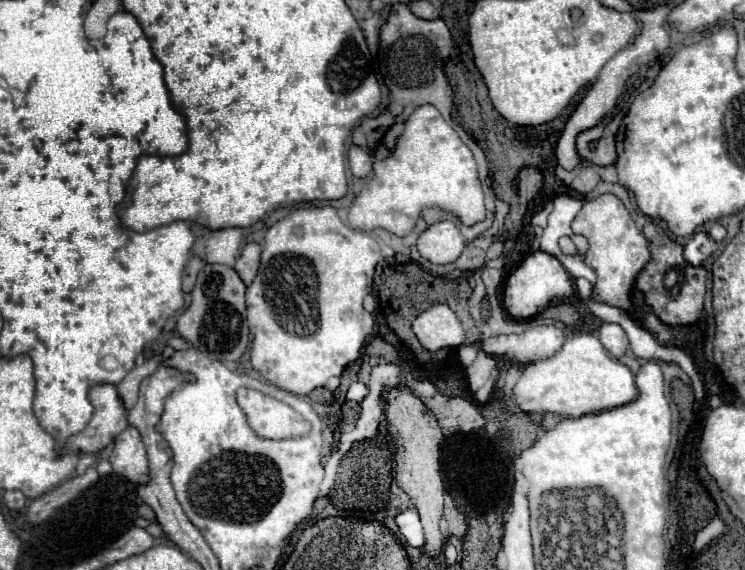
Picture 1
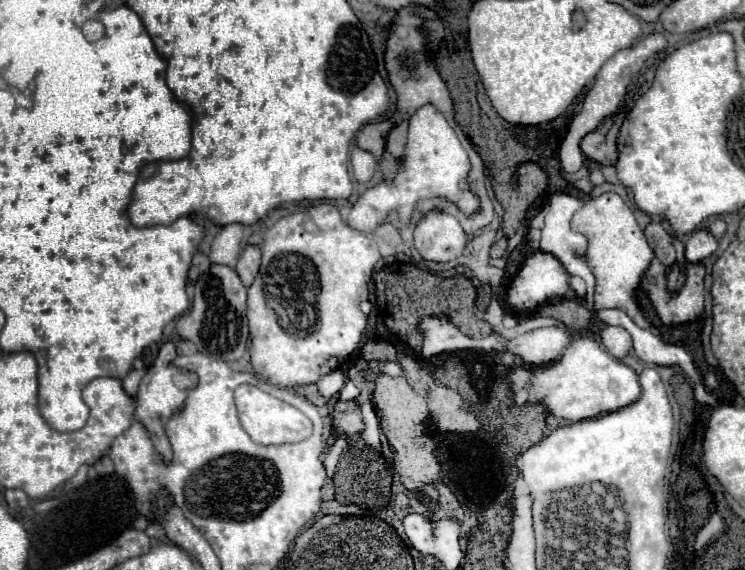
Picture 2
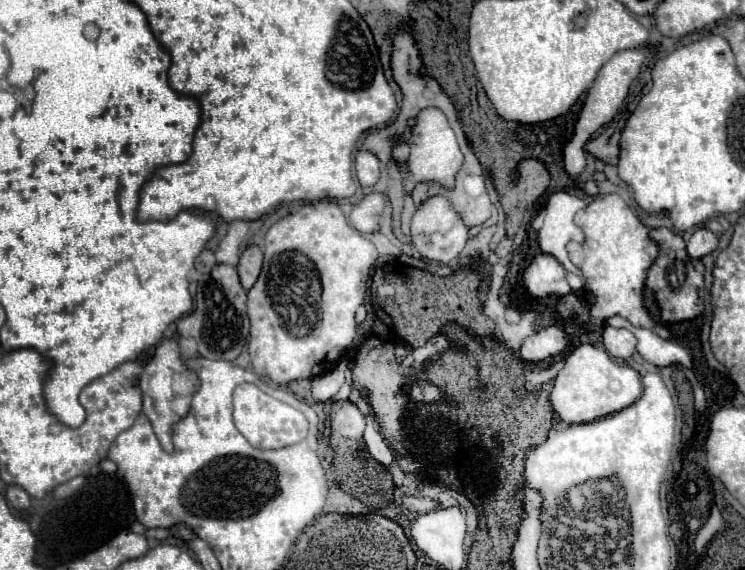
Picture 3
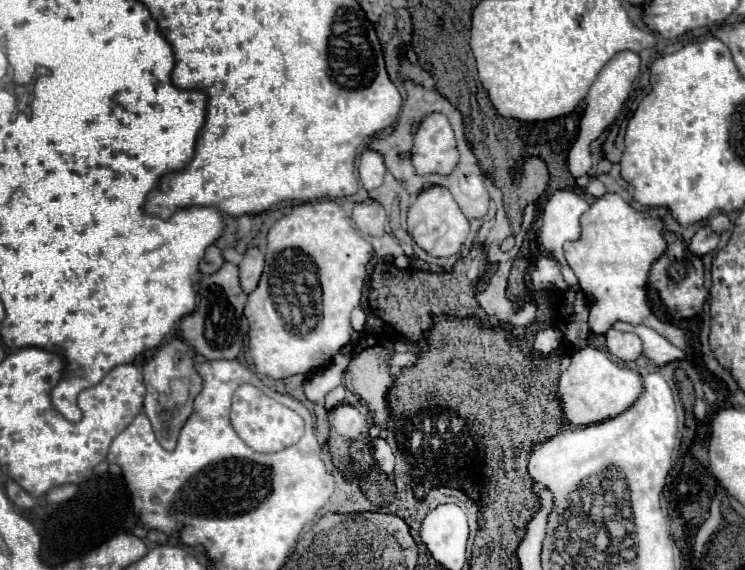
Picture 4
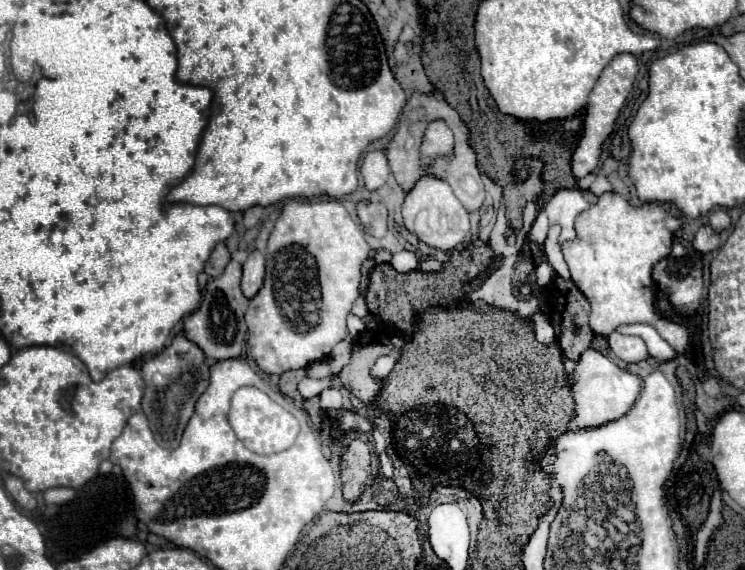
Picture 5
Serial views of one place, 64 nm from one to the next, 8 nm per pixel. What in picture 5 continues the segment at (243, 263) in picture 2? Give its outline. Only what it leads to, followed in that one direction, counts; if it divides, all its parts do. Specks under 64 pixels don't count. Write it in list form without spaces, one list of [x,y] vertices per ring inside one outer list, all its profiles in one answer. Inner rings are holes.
[[[252,250],[248,260],[242,264],[242,292],[246,298],[252,298],[264,280],[264,254]]]

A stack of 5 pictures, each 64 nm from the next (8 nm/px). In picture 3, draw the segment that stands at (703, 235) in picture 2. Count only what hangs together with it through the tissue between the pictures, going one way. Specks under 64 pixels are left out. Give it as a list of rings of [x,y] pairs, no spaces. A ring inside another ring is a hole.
[[[698,228],[692,238],[686,244],[686,252],[690,258],[702,258],[710,252],[714,252],[718,246],[718,238],[716,234],[712,234],[708,228]]]

